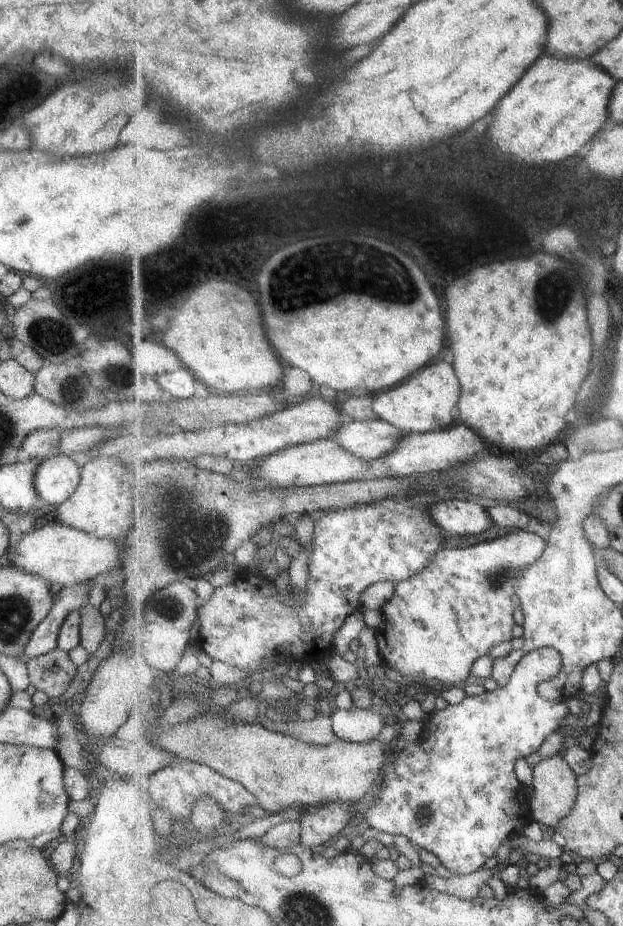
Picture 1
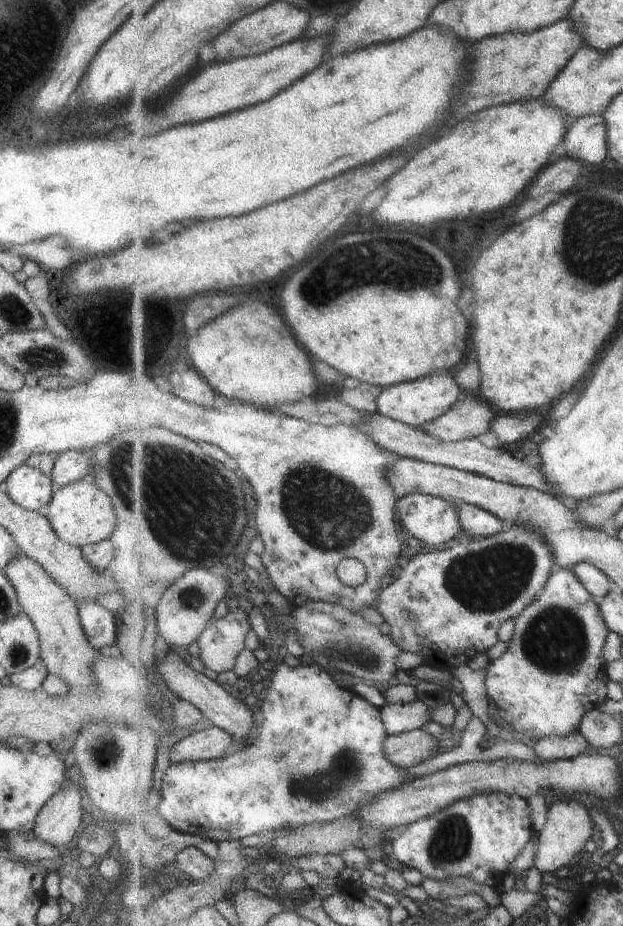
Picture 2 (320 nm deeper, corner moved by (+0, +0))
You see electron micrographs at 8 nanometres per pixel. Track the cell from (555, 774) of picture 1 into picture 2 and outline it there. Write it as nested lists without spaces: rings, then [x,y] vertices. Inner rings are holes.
[[[556,802],[549,806],[547,810],[547,821],[540,831],[539,841],[534,857],[534,866],[537,867],[543,874],[555,874],[561,868],[567,867],[577,854],[583,853],[583,846],[592,840],[594,835],[593,821],[589,812],[585,810],[585,806],[571,803]]]

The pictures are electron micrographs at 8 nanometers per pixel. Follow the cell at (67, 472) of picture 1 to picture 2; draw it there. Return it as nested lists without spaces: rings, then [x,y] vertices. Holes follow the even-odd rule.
[[[25,464],[14,468],[8,475],[3,486],[3,493],[20,507],[30,511],[43,511],[52,495],[51,481],[48,475]]]

